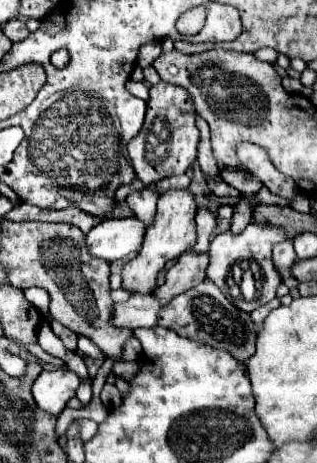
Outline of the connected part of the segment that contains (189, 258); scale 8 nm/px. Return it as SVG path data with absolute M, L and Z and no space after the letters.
M189 247L185 253L179 255L175 267L167 271L165 283L153 295L157 295L163 305L167 305L175 295L199 285L205 279L207 265L209 251L195 251L195 247Z

